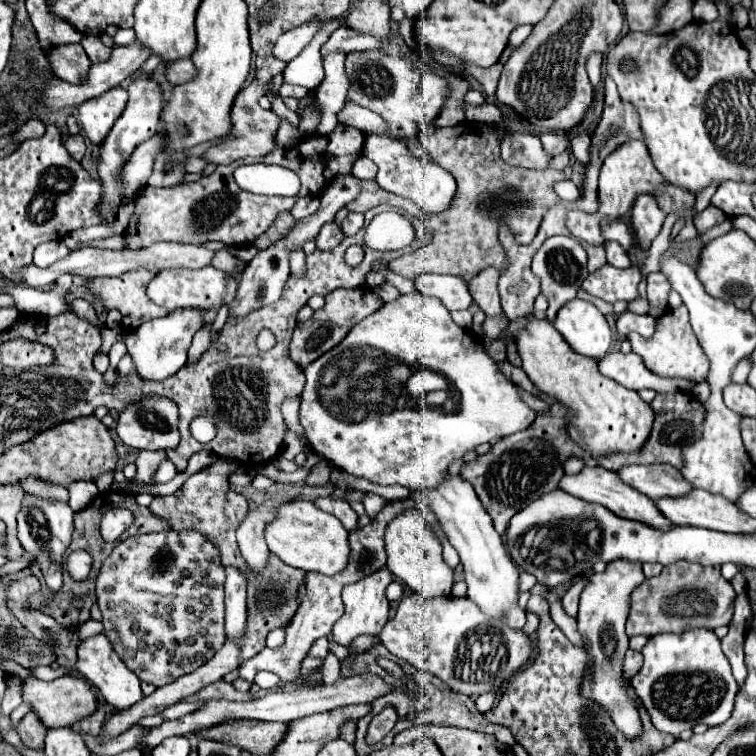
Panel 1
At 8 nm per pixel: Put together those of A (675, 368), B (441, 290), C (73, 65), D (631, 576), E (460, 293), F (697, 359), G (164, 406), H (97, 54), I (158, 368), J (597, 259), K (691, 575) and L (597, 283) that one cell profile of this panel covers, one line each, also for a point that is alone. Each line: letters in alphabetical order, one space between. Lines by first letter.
A F
B E
C
D
G
H
I
J
K
L

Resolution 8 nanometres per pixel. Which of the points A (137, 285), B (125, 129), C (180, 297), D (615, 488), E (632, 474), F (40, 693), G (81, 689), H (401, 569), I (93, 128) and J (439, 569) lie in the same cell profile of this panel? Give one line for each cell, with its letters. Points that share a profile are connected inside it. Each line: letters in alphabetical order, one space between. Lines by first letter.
A
B
C
D
E
F G
H J
I

